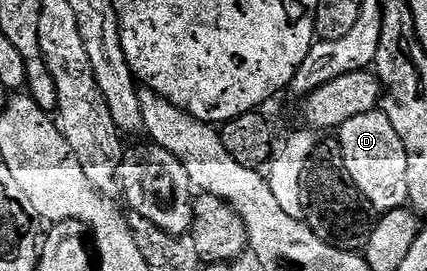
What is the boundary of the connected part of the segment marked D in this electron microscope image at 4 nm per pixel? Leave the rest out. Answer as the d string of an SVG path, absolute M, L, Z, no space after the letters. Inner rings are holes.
M382 109L364 112L364 116L352 116L352 120L338 127L336 137L342 166L356 188L360 188L371 211L400 210L409 203L408 156L404 156L404 144L400 144L400 136L396 136L392 120L388 120Z

